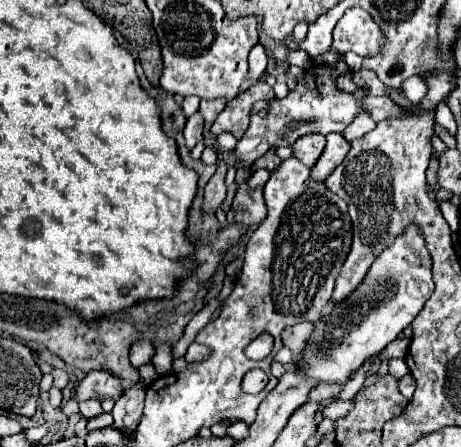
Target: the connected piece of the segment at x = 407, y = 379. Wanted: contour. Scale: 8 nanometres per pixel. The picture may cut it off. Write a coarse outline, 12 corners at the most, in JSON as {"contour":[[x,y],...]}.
{"contour":[[411,373],[398,381],[400,393],[412,400],[417,383]]}

